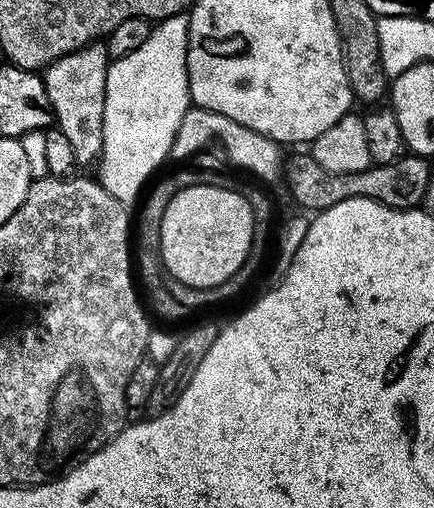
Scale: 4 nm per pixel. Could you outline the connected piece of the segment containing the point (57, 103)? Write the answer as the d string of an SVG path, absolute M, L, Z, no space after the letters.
M97 40L73 54L62 56L57 62L51 62L42 74L55 125L70 140L76 165L80 168L92 161L93 165L104 153L104 101L109 65L108 47Z

